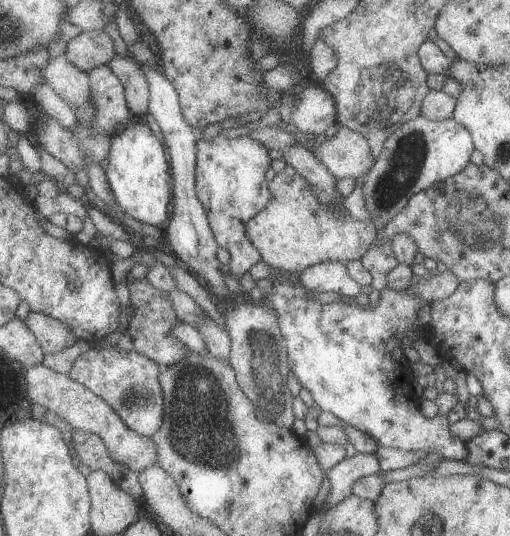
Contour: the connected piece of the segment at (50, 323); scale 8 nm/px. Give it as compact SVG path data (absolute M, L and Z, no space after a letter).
M33 310L26 322L40 339L47 354L66 351L80 340L71 326L55 316Z

